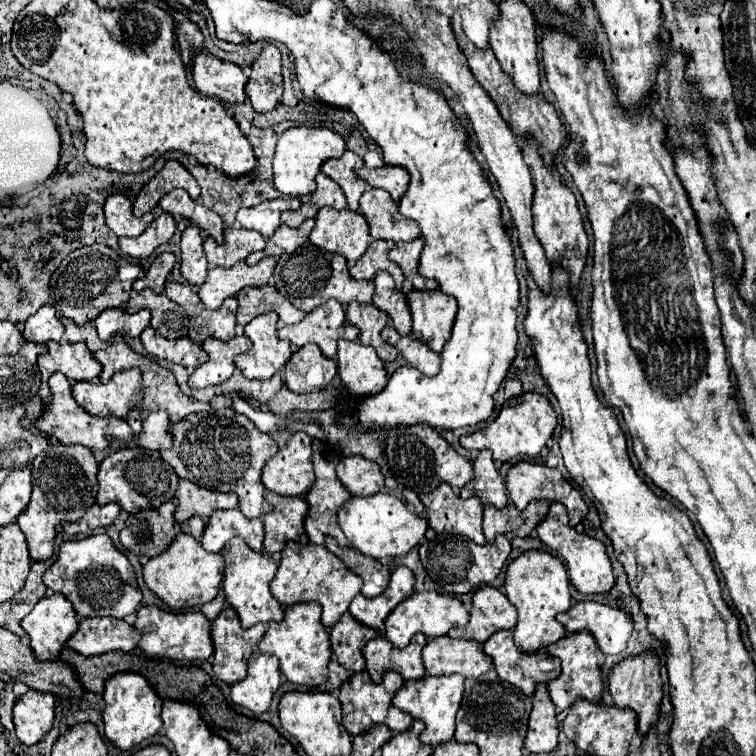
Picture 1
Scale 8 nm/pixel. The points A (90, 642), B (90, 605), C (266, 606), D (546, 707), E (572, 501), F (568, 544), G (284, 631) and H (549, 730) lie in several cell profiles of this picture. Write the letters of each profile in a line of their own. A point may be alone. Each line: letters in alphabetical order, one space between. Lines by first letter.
A
B
C
D H
E
F
G

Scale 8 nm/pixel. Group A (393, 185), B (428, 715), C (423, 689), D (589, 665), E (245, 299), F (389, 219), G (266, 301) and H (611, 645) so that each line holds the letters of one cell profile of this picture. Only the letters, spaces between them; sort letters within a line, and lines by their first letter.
A
B C
D
E G
F
H

